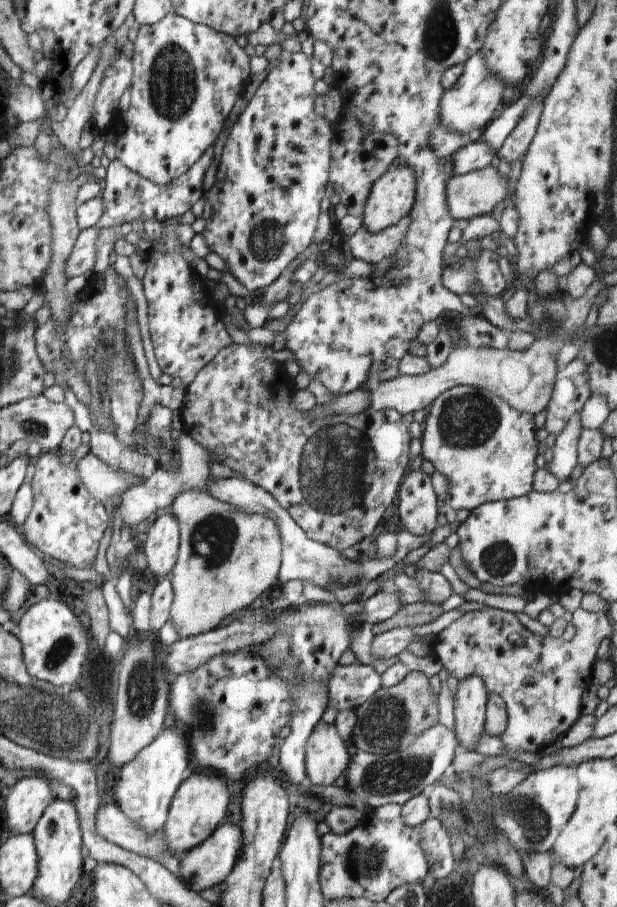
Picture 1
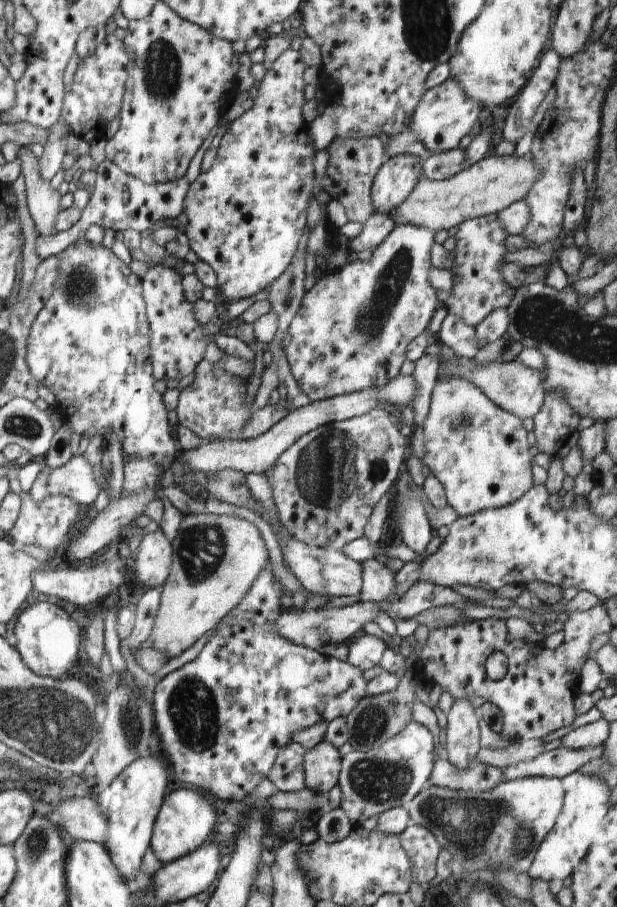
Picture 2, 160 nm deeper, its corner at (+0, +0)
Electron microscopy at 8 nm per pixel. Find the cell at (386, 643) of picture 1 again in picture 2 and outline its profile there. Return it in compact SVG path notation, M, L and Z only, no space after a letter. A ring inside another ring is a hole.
M368 633L354 637L347 646L346 662L358 667L361 671L369 668L379 669L382 654L388 648L385 641Z

